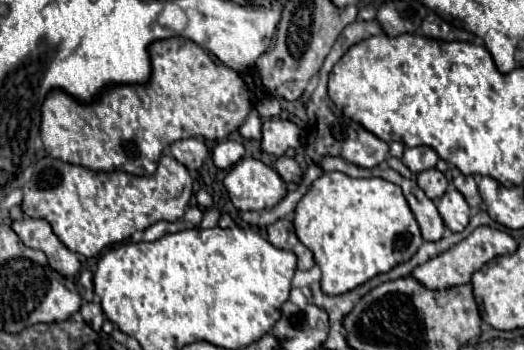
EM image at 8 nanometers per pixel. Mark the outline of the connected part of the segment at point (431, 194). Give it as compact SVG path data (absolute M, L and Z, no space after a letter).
M429 169L429 171L419 173L417 183L419 183L419 187L425 191L425 195L429 199L439 199L445 193L447 185L449 185L445 175L441 171L437 171L437 169Z

